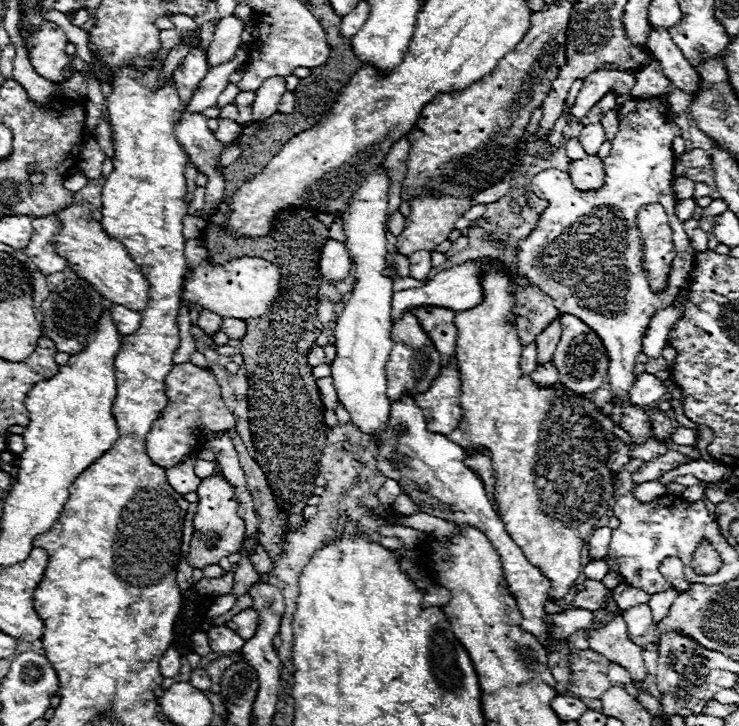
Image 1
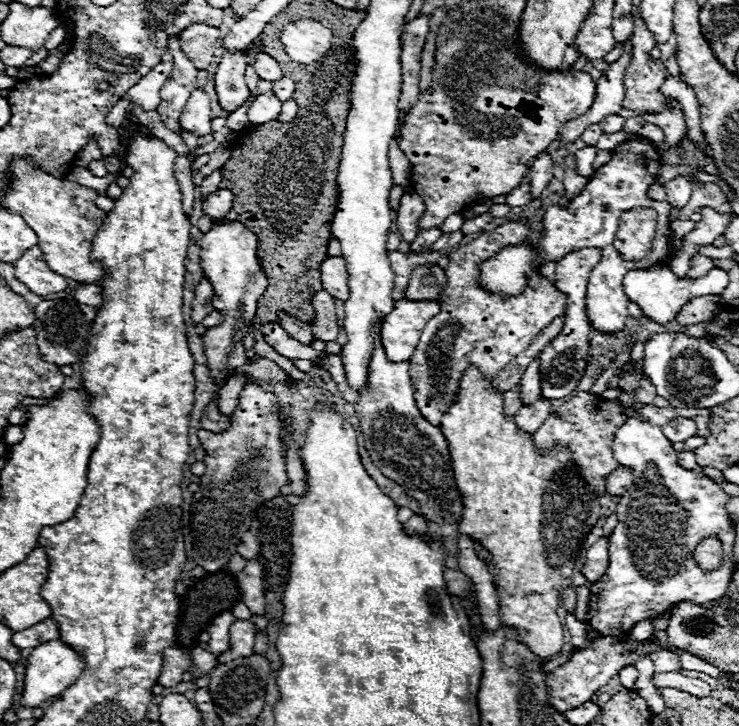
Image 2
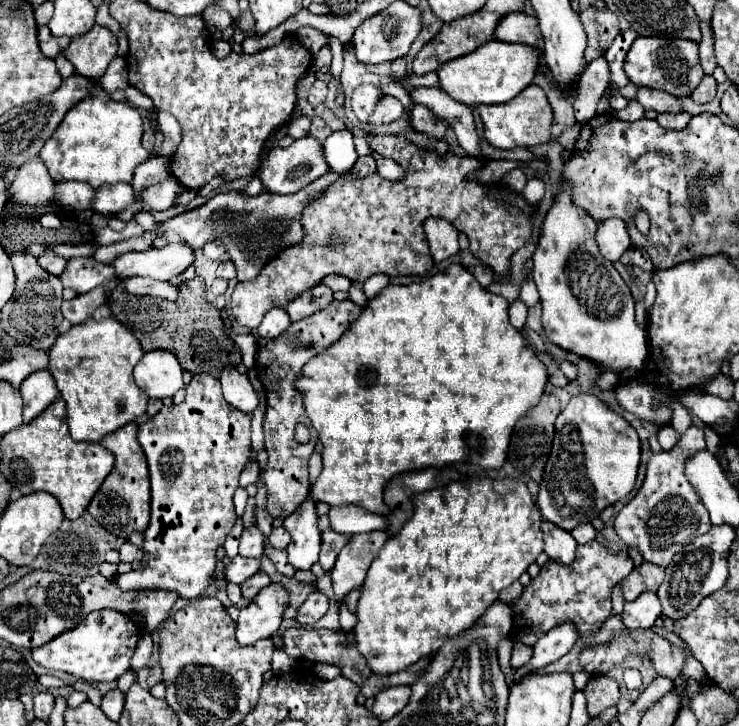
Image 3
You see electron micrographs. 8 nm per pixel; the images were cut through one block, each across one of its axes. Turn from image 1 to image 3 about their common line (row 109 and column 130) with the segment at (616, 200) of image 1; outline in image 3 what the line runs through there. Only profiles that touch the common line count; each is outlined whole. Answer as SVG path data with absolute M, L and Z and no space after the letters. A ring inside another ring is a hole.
M96 610L90 612L76 628L66 630L64 634L52 638L52 642L46 642L44 646L32 650L32 658L36 664L48 670L68 672L84 680L116 680L126 670L130 670L130 658L140 638L142 630L126 614L120 614L116 610Z

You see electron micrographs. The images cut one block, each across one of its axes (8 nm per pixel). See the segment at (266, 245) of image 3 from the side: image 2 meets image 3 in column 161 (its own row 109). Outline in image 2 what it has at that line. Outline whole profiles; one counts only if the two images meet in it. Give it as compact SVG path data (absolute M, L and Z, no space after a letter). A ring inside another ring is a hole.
M244 52L224 54L216 72L216 94L222 110L234 112L250 98L250 90L244 80L246 56Z

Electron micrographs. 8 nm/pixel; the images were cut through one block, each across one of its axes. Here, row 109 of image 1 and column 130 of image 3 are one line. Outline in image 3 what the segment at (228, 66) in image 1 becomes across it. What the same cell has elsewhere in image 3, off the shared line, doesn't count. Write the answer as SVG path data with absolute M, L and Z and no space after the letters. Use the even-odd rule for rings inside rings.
M114 184L114 186L102 186L96 190L94 210L100 214L116 214L126 210L136 202L136 194L130 184Z

